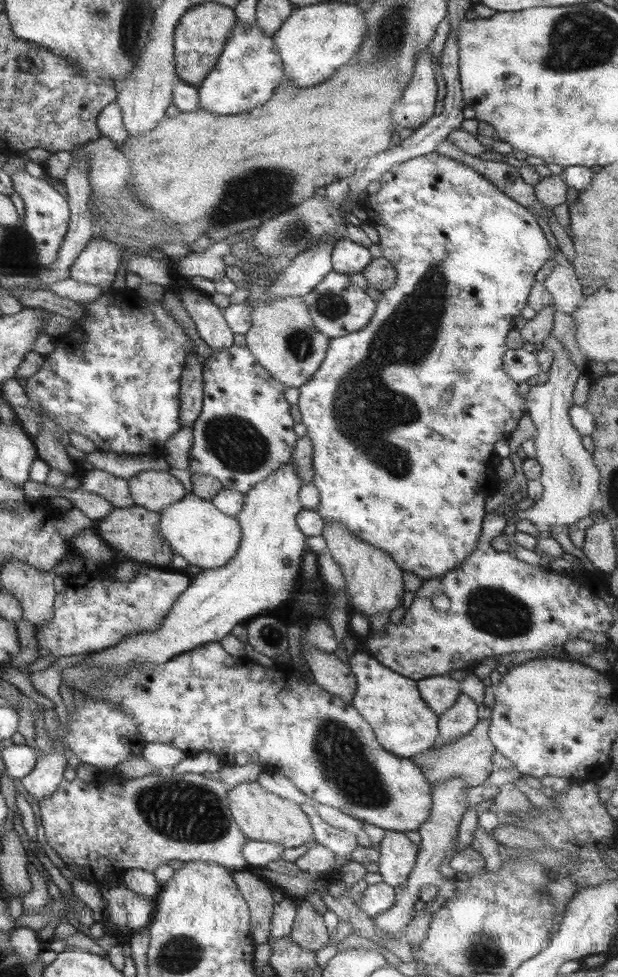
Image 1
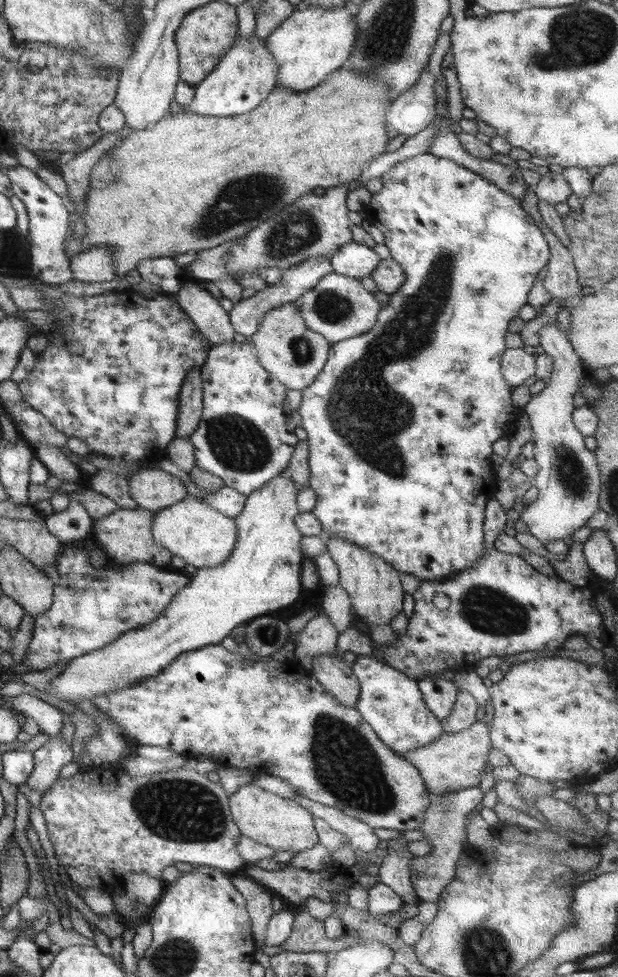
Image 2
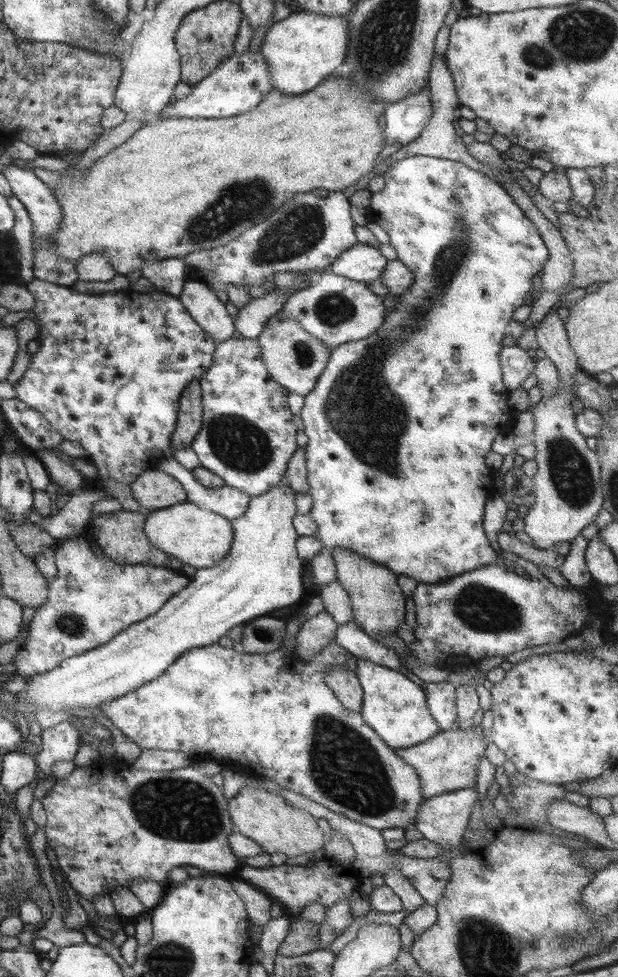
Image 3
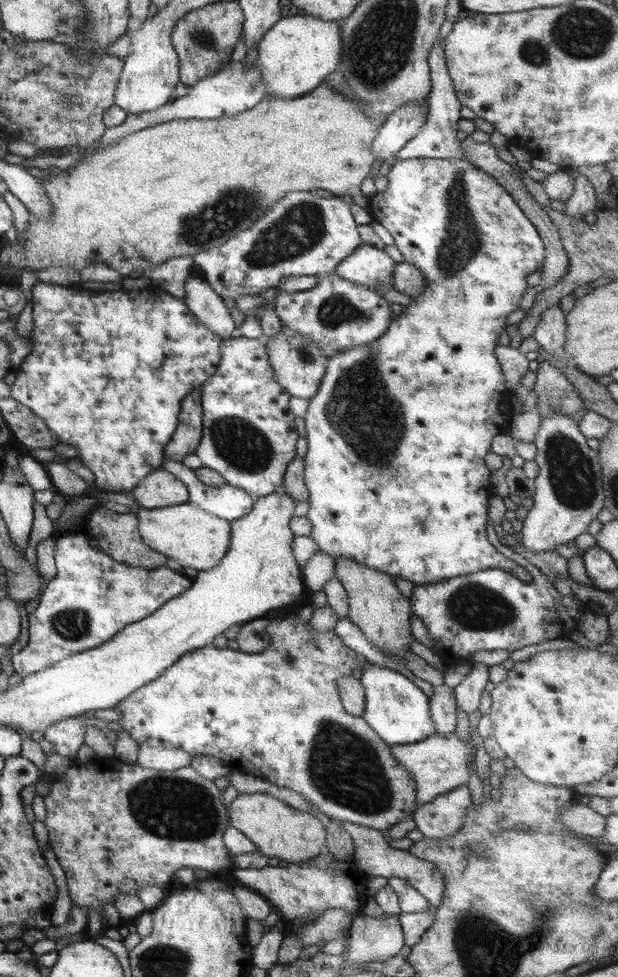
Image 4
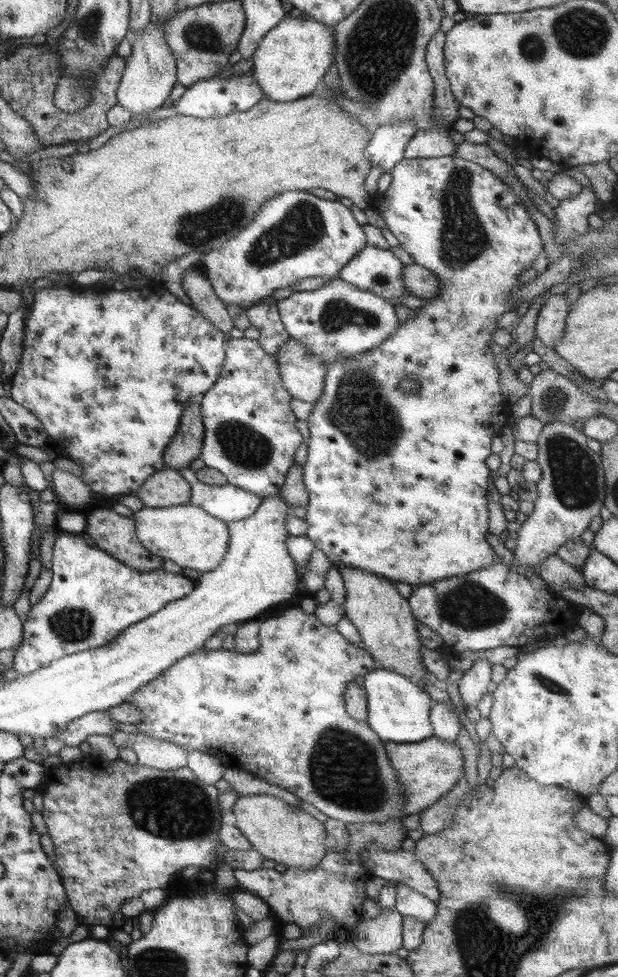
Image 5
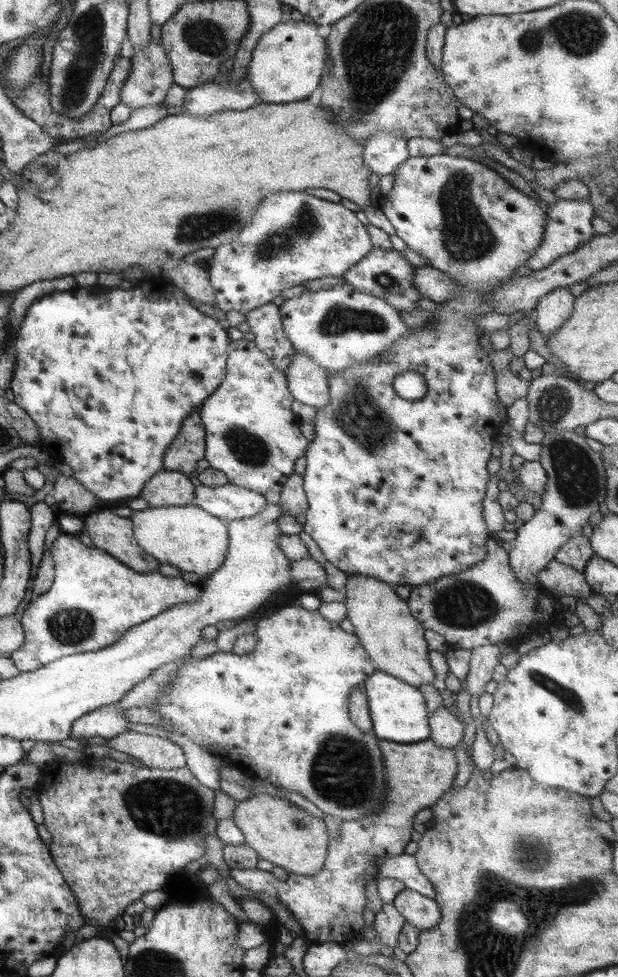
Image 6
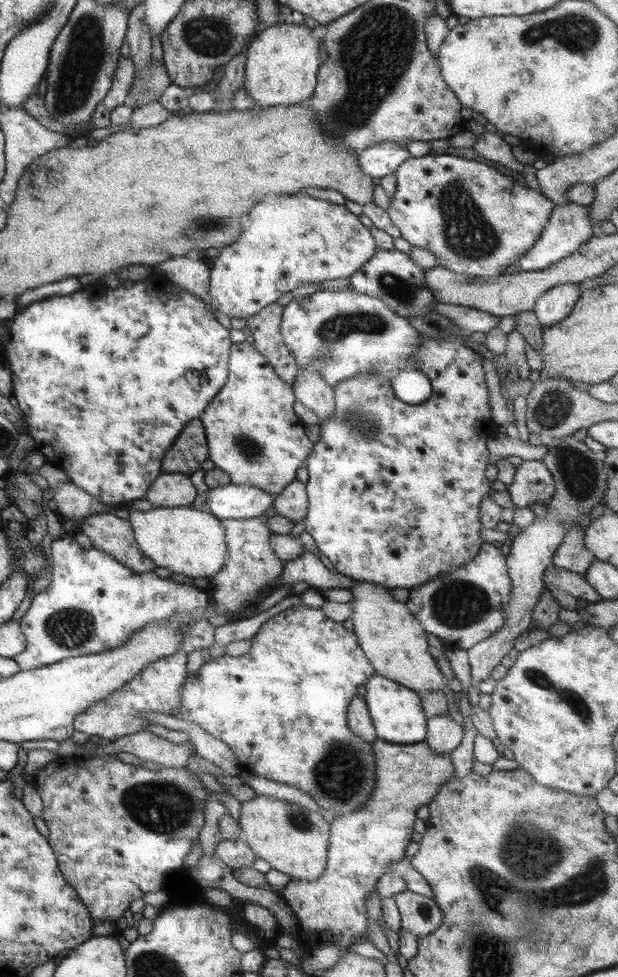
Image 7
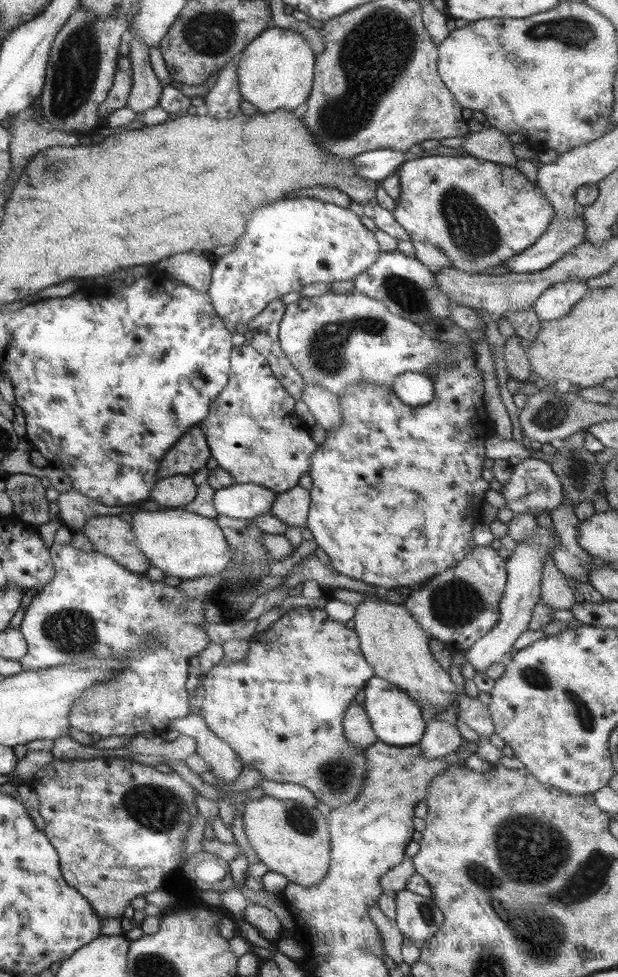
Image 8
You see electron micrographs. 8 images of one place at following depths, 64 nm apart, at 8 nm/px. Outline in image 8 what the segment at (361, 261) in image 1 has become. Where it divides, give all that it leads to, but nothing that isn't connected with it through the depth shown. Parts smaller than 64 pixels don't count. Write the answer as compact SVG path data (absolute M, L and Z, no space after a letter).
M399 250L395 252L381 252L368 270L354 278L355 290L364 293L364 296L380 300L386 308L404 317L414 324L424 324L431 318L449 319L449 298L435 285L436 273L432 273L420 261L412 256L405 256Z

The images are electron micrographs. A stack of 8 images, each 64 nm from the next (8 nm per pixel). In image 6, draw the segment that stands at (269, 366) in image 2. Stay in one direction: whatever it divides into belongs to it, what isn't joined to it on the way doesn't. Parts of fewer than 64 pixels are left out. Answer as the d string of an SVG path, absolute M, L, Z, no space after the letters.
M295 350L285 375L289 391L295 400L313 406L318 411L328 404L327 370L313 358Z

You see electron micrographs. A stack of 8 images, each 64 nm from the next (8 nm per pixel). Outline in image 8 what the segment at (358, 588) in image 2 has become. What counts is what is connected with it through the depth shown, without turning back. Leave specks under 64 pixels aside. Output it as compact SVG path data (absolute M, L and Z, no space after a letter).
M366 594L366 598L356 607L355 615L351 618L355 626L353 629L359 636L359 647L365 659L372 665L374 675L383 678L383 680L388 680L396 688L404 690L422 710L425 706L441 710L438 717L446 717L446 708L452 705L456 699L459 699L458 713L454 717L459 717L470 729L475 730L480 737L490 738L495 733L495 725L489 712L489 706L484 706L478 698L472 699L466 692L462 693L458 690L452 682L449 672L442 669L442 666L434 659L434 655L428 647L429 634L422 630L420 623L412 616L412 613L403 604L397 605L396 603L381 600L378 598L378 594Z

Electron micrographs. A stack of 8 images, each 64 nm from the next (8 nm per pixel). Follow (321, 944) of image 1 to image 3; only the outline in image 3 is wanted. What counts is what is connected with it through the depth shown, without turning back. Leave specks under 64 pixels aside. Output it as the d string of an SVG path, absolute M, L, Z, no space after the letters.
M296 916L291 922L288 936L278 948L278 954L288 958L312 954L314 950L321 948L320 945L319 924Z

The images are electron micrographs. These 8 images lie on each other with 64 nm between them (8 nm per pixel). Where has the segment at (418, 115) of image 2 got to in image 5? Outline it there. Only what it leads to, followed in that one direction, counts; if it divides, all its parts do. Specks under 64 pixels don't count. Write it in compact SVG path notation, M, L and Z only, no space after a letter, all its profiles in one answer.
M412 119L392 121L375 129L365 150L372 166L380 166L382 172L390 173L405 157L405 148L416 132Z

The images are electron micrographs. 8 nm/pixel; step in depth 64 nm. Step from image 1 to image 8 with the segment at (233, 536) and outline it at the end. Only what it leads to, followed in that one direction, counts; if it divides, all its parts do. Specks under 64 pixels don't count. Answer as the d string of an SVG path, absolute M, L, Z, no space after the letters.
M140 508L139 511L132 512L131 515L132 521L129 523L138 548L146 555L151 566L159 568L166 575L177 576L183 580L214 576L214 574L220 574L224 571L231 562L233 551L229 547L218 521L212 517L202 516L200 513L180 508L159 508L155 511Z

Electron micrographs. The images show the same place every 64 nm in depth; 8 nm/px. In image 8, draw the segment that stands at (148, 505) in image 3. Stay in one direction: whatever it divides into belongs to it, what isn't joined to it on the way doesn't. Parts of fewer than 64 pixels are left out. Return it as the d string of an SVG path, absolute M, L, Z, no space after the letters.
M176 475L156 480L149 498L161 508L178 509L190 504L197 495L197 486L190 475Z

